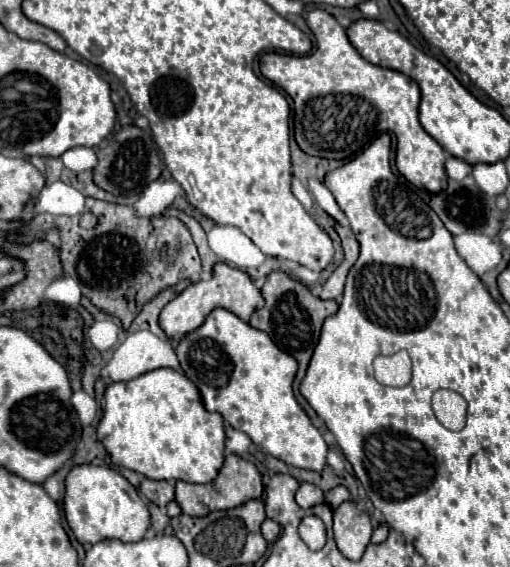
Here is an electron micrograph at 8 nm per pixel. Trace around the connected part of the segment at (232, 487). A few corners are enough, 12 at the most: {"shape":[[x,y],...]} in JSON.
{"shape":[[229,454],[209,484],[177,482],[189,516],[261,498],[255,464]]}

